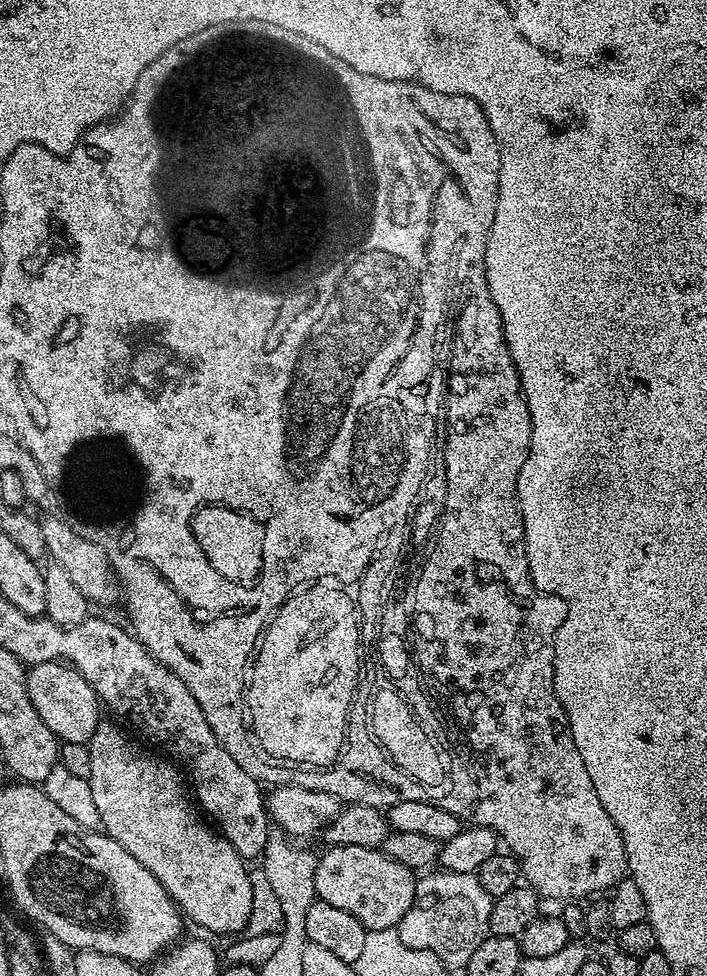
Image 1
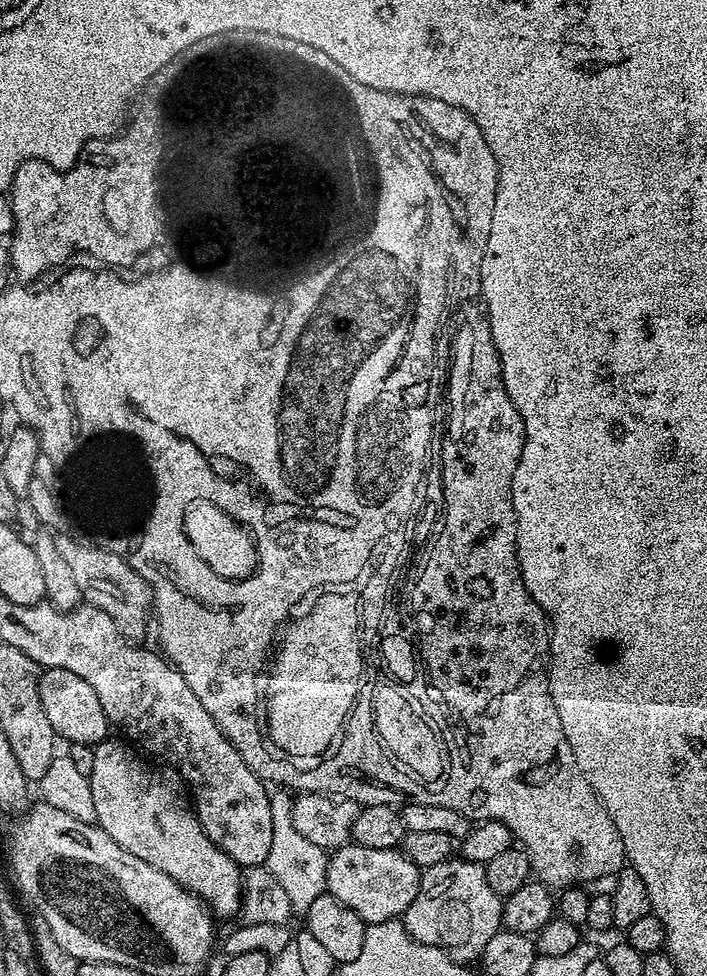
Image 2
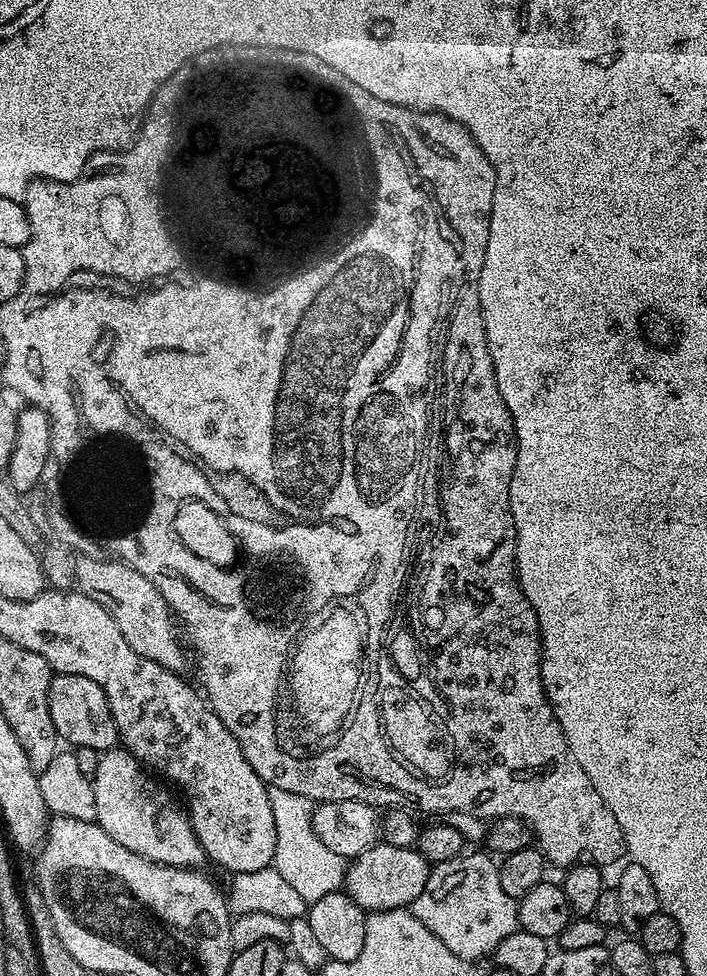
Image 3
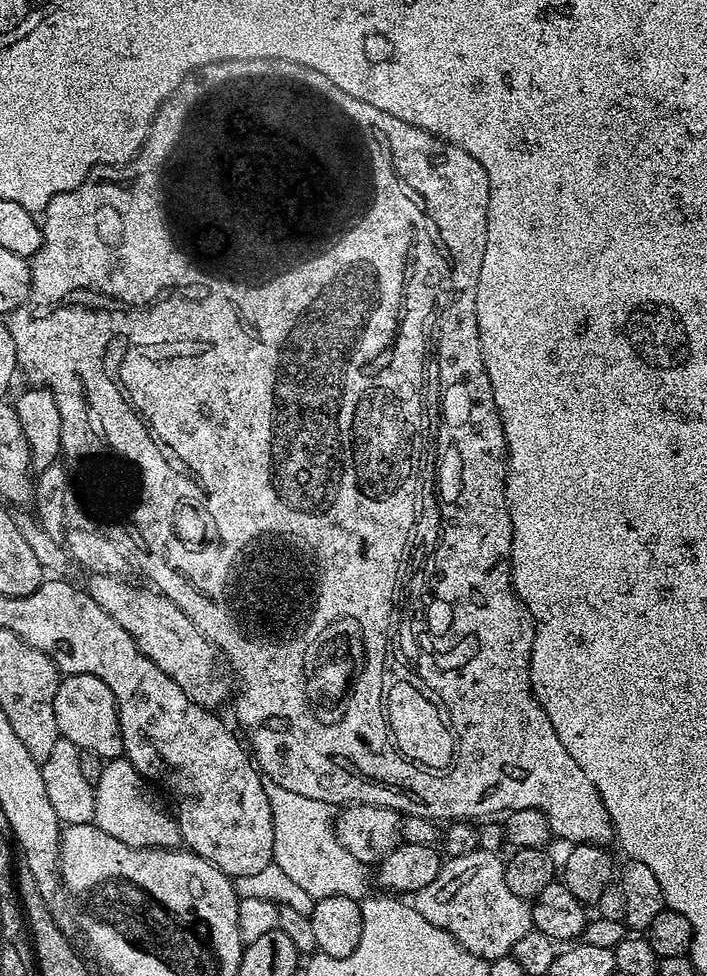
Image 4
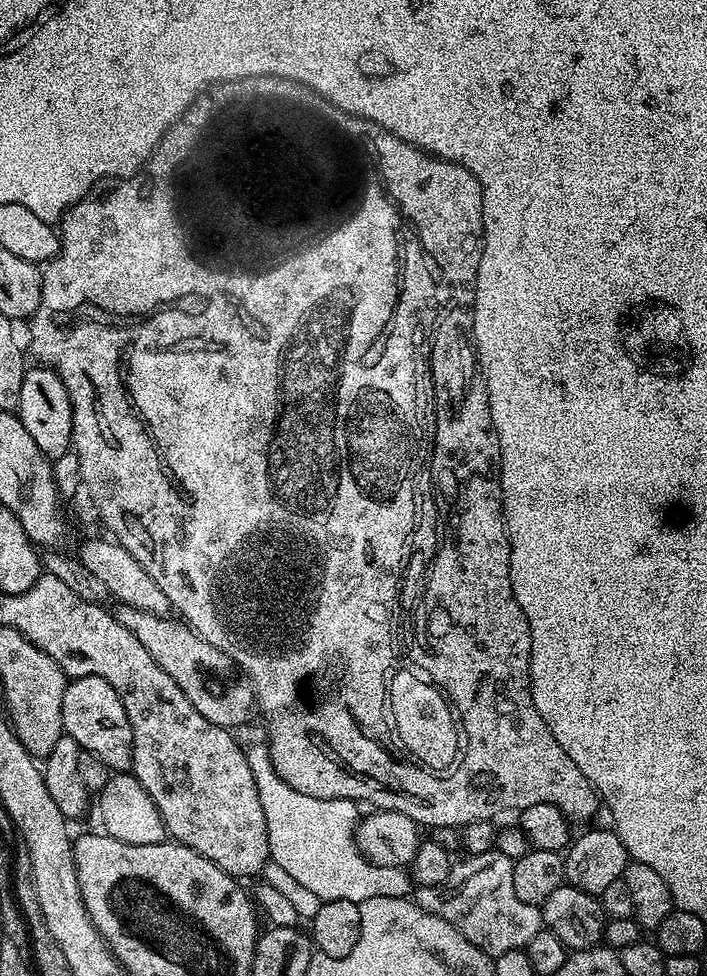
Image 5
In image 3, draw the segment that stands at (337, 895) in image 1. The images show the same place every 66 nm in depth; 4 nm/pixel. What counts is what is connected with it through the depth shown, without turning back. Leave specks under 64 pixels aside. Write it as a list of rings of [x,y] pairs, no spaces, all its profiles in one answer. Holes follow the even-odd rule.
[[[377,842],[347,865],[344,888],[349,898],[368,914],[408,908],[414,898],[426,890],[429,871],[428,859],[415,847],[403,848]]]

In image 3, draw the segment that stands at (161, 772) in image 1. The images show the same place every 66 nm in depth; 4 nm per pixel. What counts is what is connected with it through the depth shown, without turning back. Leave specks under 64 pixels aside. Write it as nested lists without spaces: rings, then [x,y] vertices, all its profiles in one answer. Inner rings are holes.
[[[117,746],[100,753],[98,774],[92,779],[92,785],[95,823],[106,830],[118,846],[126,846],[126,850],[155,864],[175,868],[196,870],[201,867],[200,863],[205,863],[204,851],[194,834],[192,823],[188,821],[187,811],[176,805],[175,798],[163,788],[165,785],[155,775],[149,774],[127,748]]]

